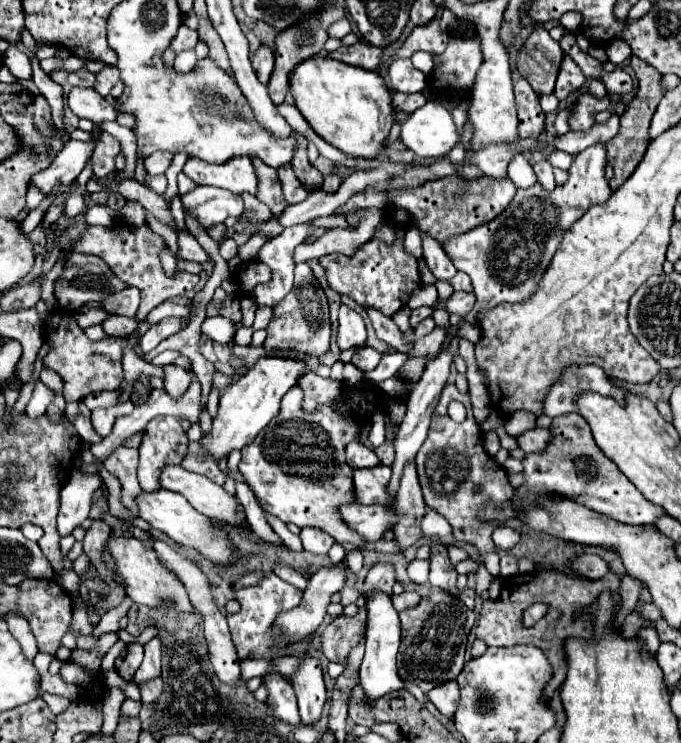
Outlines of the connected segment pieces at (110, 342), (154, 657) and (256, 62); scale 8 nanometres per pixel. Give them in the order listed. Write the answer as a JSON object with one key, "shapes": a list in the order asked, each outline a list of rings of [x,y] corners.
{"shapes":[[[[54,310],[50,322],[46,324],[46,340],[52,350],[44,356],[44,364],[56,370],[64,380],[64,398],[66,402],[82,400],[84,396],[96,390],[116,390],[122,382],[122,352],[124,348],[134,348],[138,342],[138,330],[128,338],[102,338],[100,342],[92,342],[84,330],[74,322],[70,312]]],[[[152,638],[150,642],[144,644],[144,662],[134,674],[134,684],[142,686],[144,682],[158,678],[160,676],[160,638]]],[[[260,46],[252,58],[252,66],[262,84],[268,84],[272,68],[274,68],[274,50],[270,46]]]]}

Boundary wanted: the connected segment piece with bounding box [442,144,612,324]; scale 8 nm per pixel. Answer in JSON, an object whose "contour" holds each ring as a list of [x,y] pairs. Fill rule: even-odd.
{"contour":[[[594,144],[584,152],[574,156],[568,168],[568,180],[554,190],[544,190],[544,186],[534,184],[532,188],[518,190],[510,206],[492,222],[476,226],[456,238],[442,244],[454,266],[472,278],[476,306],[462,320],[468,324],[478,324],[478,320],[498,306],[500,302],[522,302],[536,292],[548,262],[552,262],[564,232],[582,218],[590,206],[604,204],[612,190],[604,178],[606,150],[602,144]]]}

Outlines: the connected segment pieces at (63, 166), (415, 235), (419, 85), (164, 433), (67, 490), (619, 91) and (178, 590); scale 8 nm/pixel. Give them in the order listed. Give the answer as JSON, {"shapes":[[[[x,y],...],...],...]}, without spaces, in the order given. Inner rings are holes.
{"shapes":[[[[94,138],[88,142],[80,142],[80,140],[68,140],[66,146],[60,150],[60,154],[54,158],[54,162],[32,176],[30,184],[36,186],[38,190],[42,190],[46,196],[56,188],[56,186],[66,186],[72,184],[78,174],[82,172],[86,160],[92,156],[94,150]]],[[[410,226],[410,228],[406,230],[404,244],[406,244],[406,252],[408,252],[408,254],[420,258],[420,254],[422,254],[422,238],[420,238],[420,232],[418,232],[414,226]]],[[[396,60],[388,70],[388,86],[394,92],[422,92],[426,86],[426,74],[412,66],[410,60]]],[[[156,416],[148,422],[148,430],[142,434],[140,442],[140,462],[138,480],[142,490],[158,490],[158,474],[166,464],[180,464],[188,446],[186,432],[182,430],[178,418]]],[[[80,468],[70,474],[70,480],[62,488],[62,506],[58,512],[60,536],[70,534],[78,524],[88,518],[94,490],[102,488],[104,480],[100,474],[84,474]]],[[[616,68],[616,70],[608,72],[608,74],[602,72],[600,78],[606,84],[608,94],[612,94],[614,98],[626,98],[628,94],[634,92],[634,82],[632,82],[630,74],[624,72],[622,68]]],[[[110,536],[108,538],[108,548],[112,554],[112,560],[118,566],[118,574],[124,580],[124,590],[126,596],[130,596],[136,604],[146,604],[146,606],[156,606],[158,602],[174,602],[176,610],[180,612],[190,612],[192,604],[188,600],[188,594],[184,590],[184,584],[168,570],[154,548],[146,548],[140,538],[120,538],[120,536]]]]}

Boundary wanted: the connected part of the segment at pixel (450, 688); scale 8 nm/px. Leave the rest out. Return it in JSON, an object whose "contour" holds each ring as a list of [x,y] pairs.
{"contour":[[[444,682],[444,686],[436,686],[436,690],[428,692],[430,702],[438,708],[438,712],[446,718],[454,718],[456,706],[460,702],[460,692],[458,692],[458,684],[452,682]]]}

